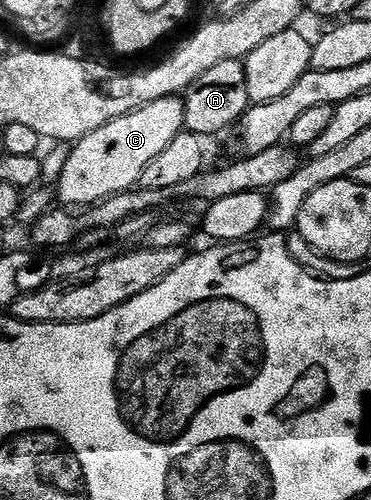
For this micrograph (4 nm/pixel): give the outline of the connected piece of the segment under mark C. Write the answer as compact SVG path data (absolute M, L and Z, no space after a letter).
M180 95L166 99L154 99L154 103L146 103L134 111L106 123L106 127L98 127L98 131L86 135L71 146L72 154L66 162L66 167L62 170L58 184L59 204L64 207L91 207L99 205L108 197L125 193L127 189L137 188L142 171L146 171L146 166L161 151L166 151L166 147L170 147L170 143L174 143L177 135L183 132L185 132L184 99Z

